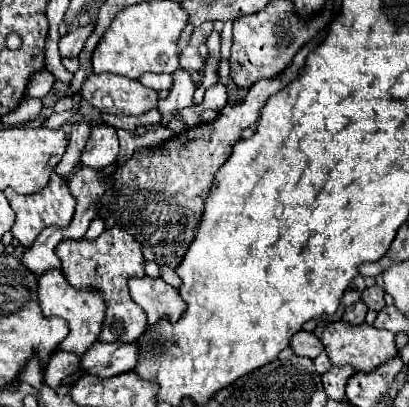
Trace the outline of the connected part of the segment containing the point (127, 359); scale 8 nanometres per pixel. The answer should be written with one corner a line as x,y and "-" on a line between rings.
96,342
88,348
86,356
80,358
80,370
100,378
110,378
128,372
136,366
138,348
124,342

